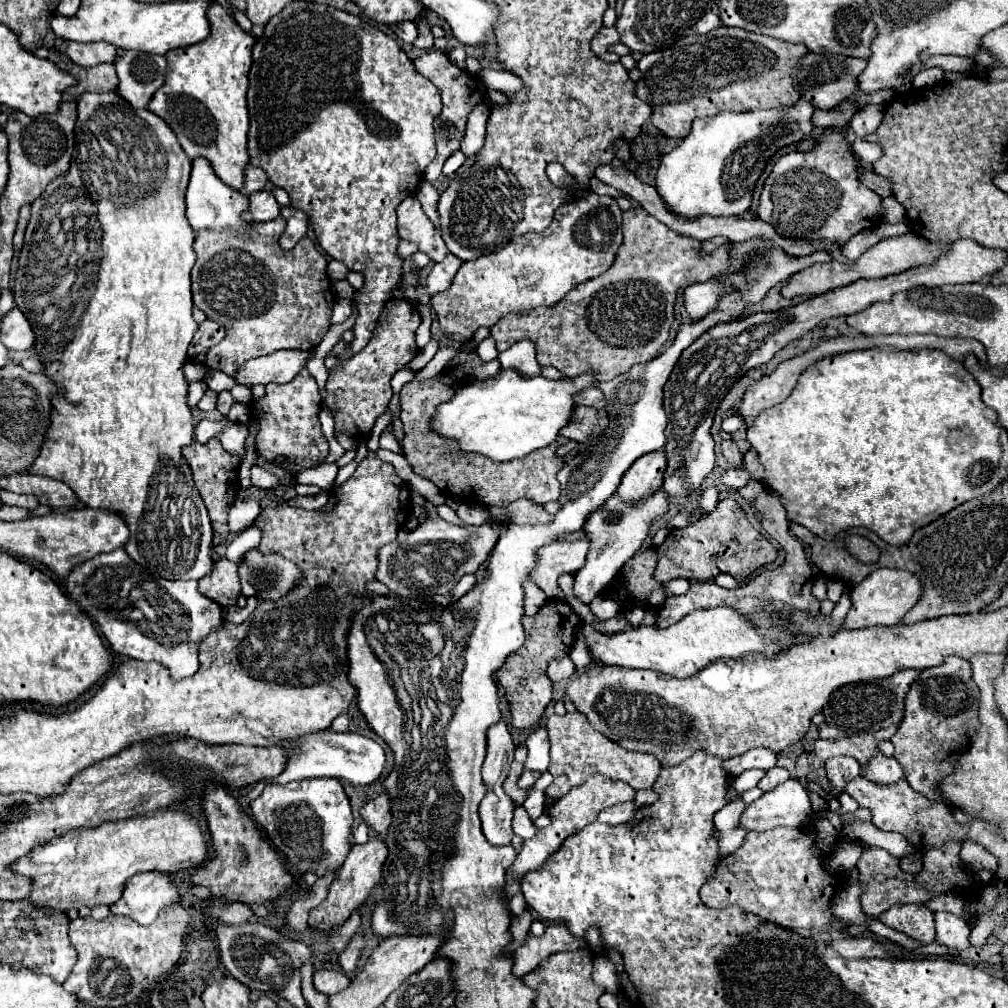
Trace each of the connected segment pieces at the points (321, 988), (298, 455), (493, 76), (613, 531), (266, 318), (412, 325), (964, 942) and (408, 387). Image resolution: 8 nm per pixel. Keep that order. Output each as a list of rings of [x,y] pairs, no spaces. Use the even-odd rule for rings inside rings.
[[[320,968],[320,970],[314,972],[314,988],[322,994],[328,994],[328,996],[338,994],[340,990],[348,988],[348,984],[350,984],[350,980],[338,970]]]
[[[306,368],[298,372],[298,376],[294,376],[294,380],[288,384],[266,384],[264,398],[252,400],[248,410],[260,426],[260,432],[256,436],[256,448],[266,462],[274,462],[278,456],[282,456],[286,460],[284,470],[288,474],[300,474],[306,468],[316,468],[324,464],[330,450],[318,420],[320,394],[316,380],[310,376]],[[288,466],[294,468],[288,470]]]
[[[486,68],[480,72],[480,78],[486,84],[486,88],[490,88],[490,90],[500,90],[500,92],[508,92],[508,94],[514,94],[520,90],[516,76],[510,76],[504,70]]]
[[[658,488],[654,496],[650,494],[638,504],[624,502],[616,492],[614,496],[610,496],[610,500],[606,500],[606,504],[602,504],[598,510],[588,514],[584,522],[584,532],[588,534],[590,548],[584,568],[576,572],[576,584],[574,584],[574,592],[584,604],[590,604],[620,572],[622,564],[644,546],[644,542],[650,536],[652,522],[662,518],[668,512],[668,506],[670,506],[670,496],[664,492],[664,488]]]
[[[274,218],[270,222],[250,222],[246,236],[234,236],[230,232],[200,230],[196,232],[194,252],[196,264],[192,268],[192,296],[194,304],[210,318],[226,328],[226,338],[210,348],[206,366],[222,370],[234,376],[234,372],[250,358],[272,354],[276,350],[310,350],[320,344],[324,334],[330,330],[332,306],[336,302],[328,288],[326,258],[316,250],[314,242],[304,236],[292,250],[282,250],[278,238],[284,232],[286,222]]]
[[[398,298],[388,300],[374,330],[374,336],[370,338],[366,348],[352,356],[342,368],[330,372],[326,384],[326,408],[332,412],[338,432],[346,432],[348,436],[368,434],[376,418],[386,412],[386,406],[392,398],[392,374],[396,370],[402,370],[404,364],[418,354],[414,342],[414,332],[418,324],[420,314],[410,302]]]
[[[936,912],[934,914],[936,922],[936,938],[948,948],[954,950],[964,950],[970,946],[968,936],[970,936],[970,926],[966,920],[952,912]]]
[[[442,372],[424,382],[412,380],[404,384],[400,392],[400,408],[402,408],[400,418],[404,422],[402,450],[412,470],[418,476],[434,482],[442,494],[452,494],[454,498],[460,498],[466,504],[502,506],[518,498],[528,498],[540,504],[546,504],[548,500],[558,500],[560,484],[556,480],[556,472],[562,468],[564,460],[554,456],[558,448],[556,442],[542,450],[534,450],[526,458],[518,458],[510,462],[494,462],[494,460],[486,460],[484,456],[462,456],[452,440],[436,436],[434,432],[428,430],[428,422],[436,406],[442,404],[444,400],[450,400],[456,388],[460,386],[462,384],[454,378],[452,372]]]

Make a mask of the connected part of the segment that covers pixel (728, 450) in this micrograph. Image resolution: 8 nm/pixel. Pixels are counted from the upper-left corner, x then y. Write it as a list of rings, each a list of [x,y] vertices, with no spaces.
[[[724,440],[724,442],[720,444],[720,448],[722,448],[724,458],[726,458],[730,464],[734,464],[736,468],[744,468],[742,454],[740,454],[740,450],[738,450],[738,444],[736,444],[736,442],[728,442],[728,440]]]

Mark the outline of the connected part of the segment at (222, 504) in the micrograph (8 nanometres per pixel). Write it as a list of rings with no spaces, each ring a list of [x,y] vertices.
[[[212,438],[208,440],[204,446],[186,446],[182,450],[182,456],[184,460],[188,462],[190,470],[192,470],[192,478],[194,478],[194,484],[198,486],[198,492],[208,508],[208,514],[210,514],[210,520],[212,520],[212,530],[214,530],[214,546],[226,542],[230,530],[228,530],[228,510],[230,506],[234,504],[236,500],[236,494],[240,490],[240,484],[238,484],[238,460],[234,460],[234,456],[230,456],[220,440]]]

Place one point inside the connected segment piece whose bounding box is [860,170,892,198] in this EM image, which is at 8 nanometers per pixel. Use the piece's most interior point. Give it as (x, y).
(882, 187)

